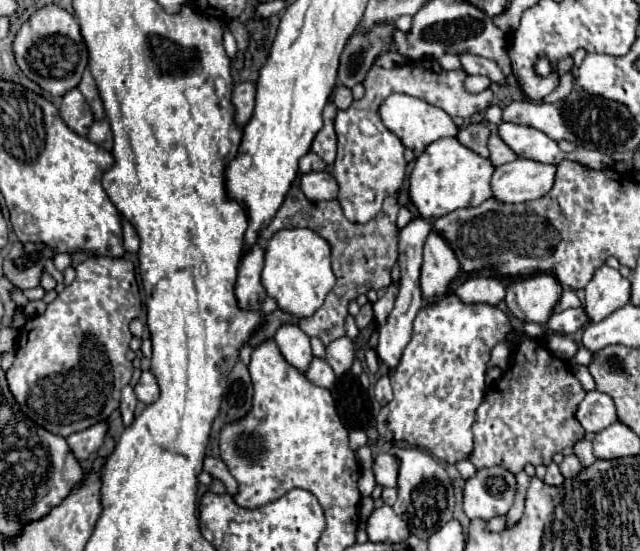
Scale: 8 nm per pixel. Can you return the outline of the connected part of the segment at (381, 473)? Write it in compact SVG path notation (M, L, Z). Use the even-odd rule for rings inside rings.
M380 454L374 458L374 474L376 474L376 482L384 488L394 486L398 480L398 468L400 468L400 460L392 454Z

